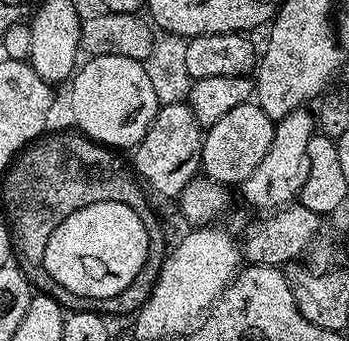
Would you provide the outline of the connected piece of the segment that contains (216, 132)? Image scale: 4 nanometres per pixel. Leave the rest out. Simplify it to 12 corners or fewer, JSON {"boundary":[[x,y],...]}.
{"boundary":[[254,101],[202,135],[202,173],[238,187],[265,160],[275,123]]}

